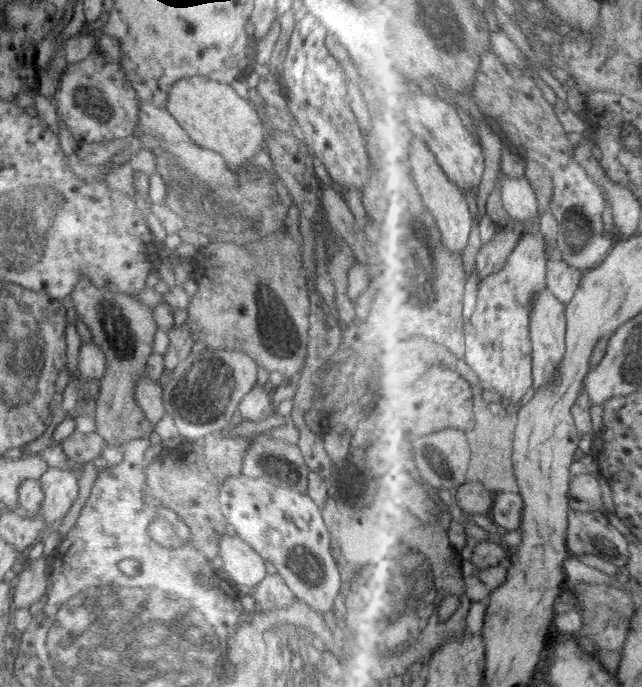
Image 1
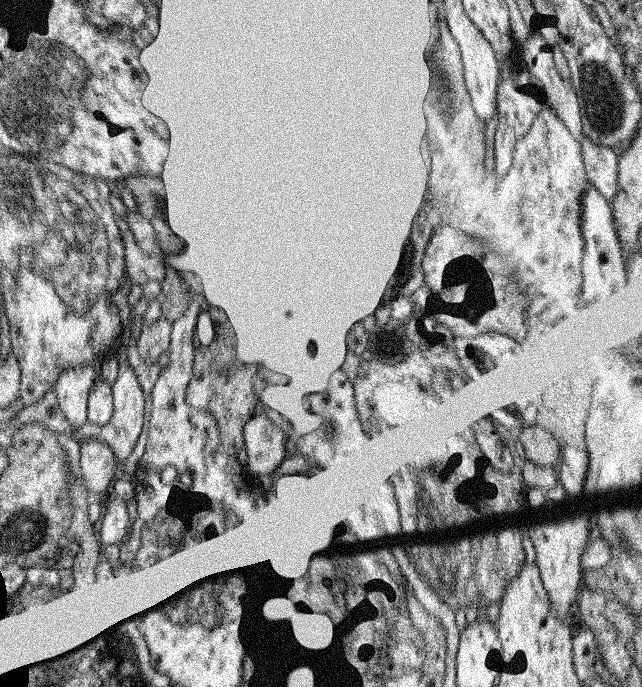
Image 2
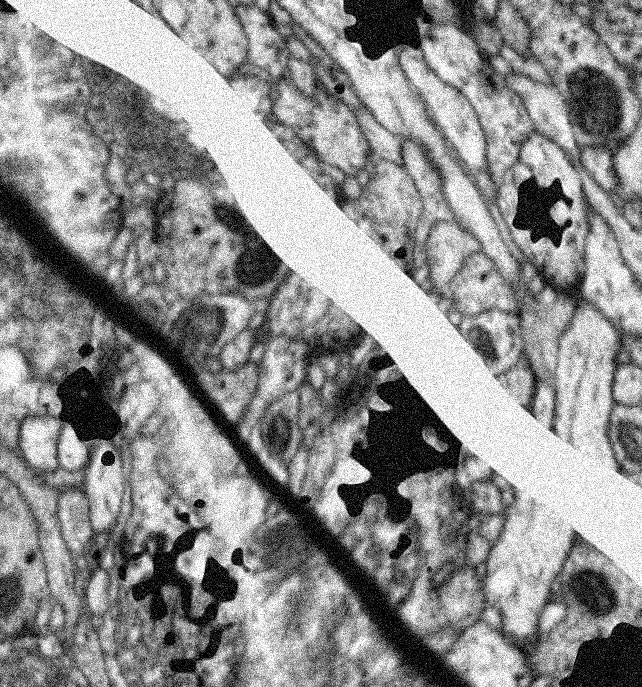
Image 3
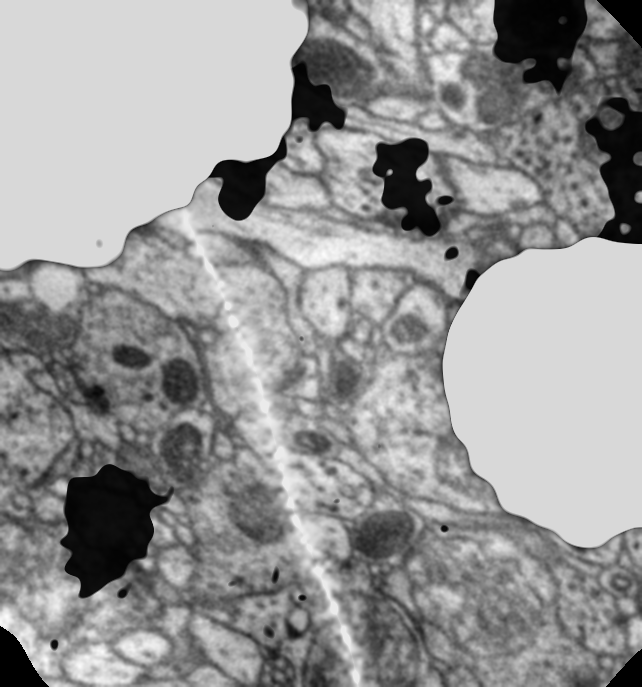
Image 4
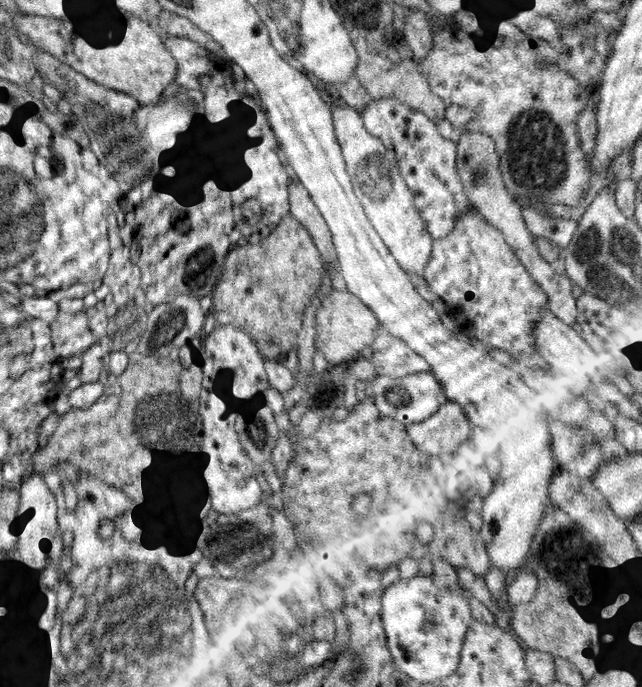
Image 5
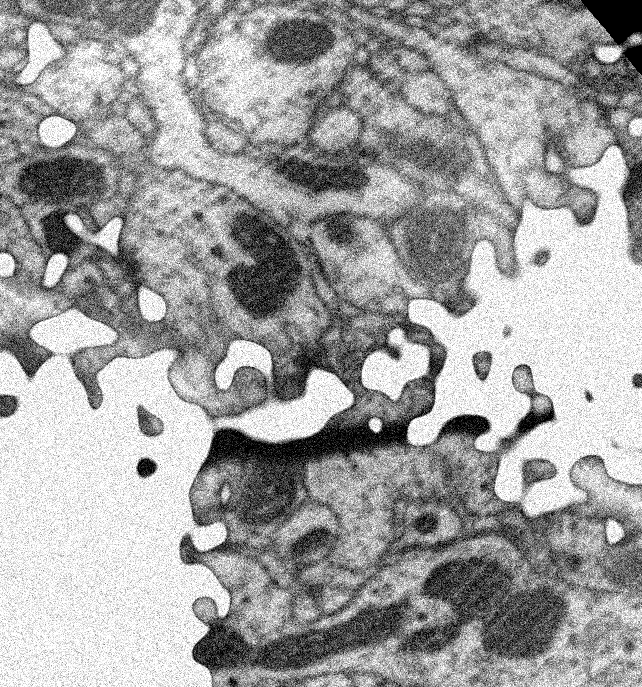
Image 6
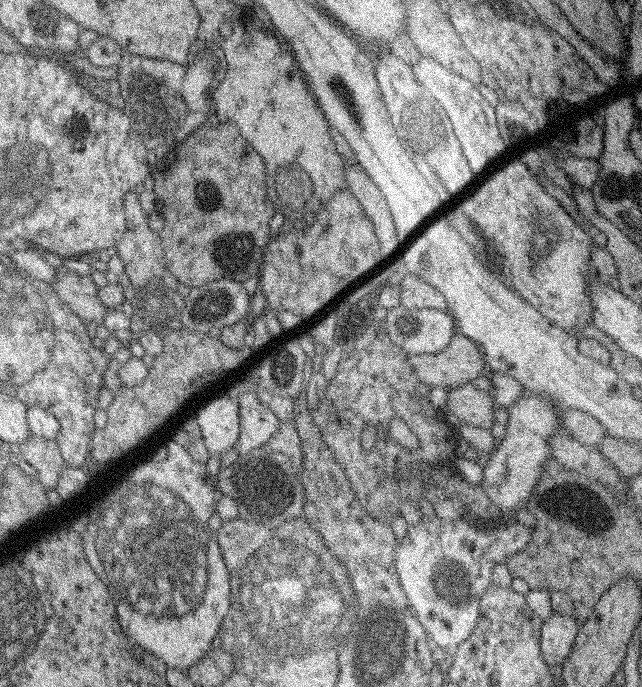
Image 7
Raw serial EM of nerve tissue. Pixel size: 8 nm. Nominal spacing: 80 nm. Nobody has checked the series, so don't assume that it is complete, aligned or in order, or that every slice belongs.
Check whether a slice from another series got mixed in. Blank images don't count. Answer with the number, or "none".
6

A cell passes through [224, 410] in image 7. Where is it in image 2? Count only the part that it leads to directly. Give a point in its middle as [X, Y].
[265, 445]

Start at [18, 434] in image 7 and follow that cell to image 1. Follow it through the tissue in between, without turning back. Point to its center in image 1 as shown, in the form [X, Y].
[4, 476]

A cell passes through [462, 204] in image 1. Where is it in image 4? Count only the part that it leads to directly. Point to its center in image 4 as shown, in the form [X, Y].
[273, 181]

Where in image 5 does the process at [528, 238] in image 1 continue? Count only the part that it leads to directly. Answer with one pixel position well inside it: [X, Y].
[493, 300]

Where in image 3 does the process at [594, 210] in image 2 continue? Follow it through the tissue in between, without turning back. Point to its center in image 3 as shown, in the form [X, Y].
[608, 283]

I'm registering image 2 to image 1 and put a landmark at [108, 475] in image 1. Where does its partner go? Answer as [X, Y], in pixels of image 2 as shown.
[168, 372]

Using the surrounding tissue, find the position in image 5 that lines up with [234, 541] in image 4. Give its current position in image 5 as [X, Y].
[125, 419]

